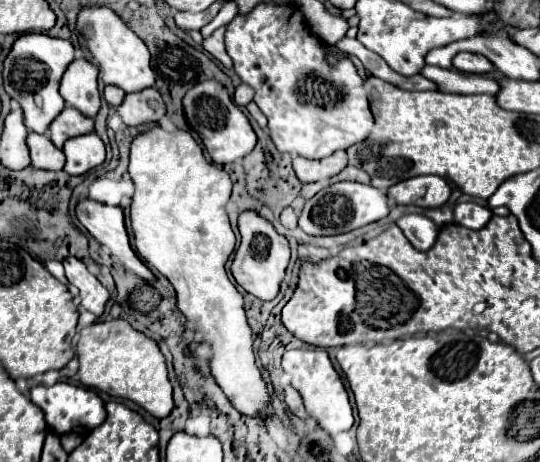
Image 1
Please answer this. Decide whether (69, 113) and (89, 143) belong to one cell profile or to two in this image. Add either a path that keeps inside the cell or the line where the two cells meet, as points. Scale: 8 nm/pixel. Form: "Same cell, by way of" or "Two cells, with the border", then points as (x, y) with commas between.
Two cells, with the border (62, 149), (64, 147), (64, 144), (68, 140), (76, 138), (76, 136), (83, 136), (84, 134), (95, 132)

